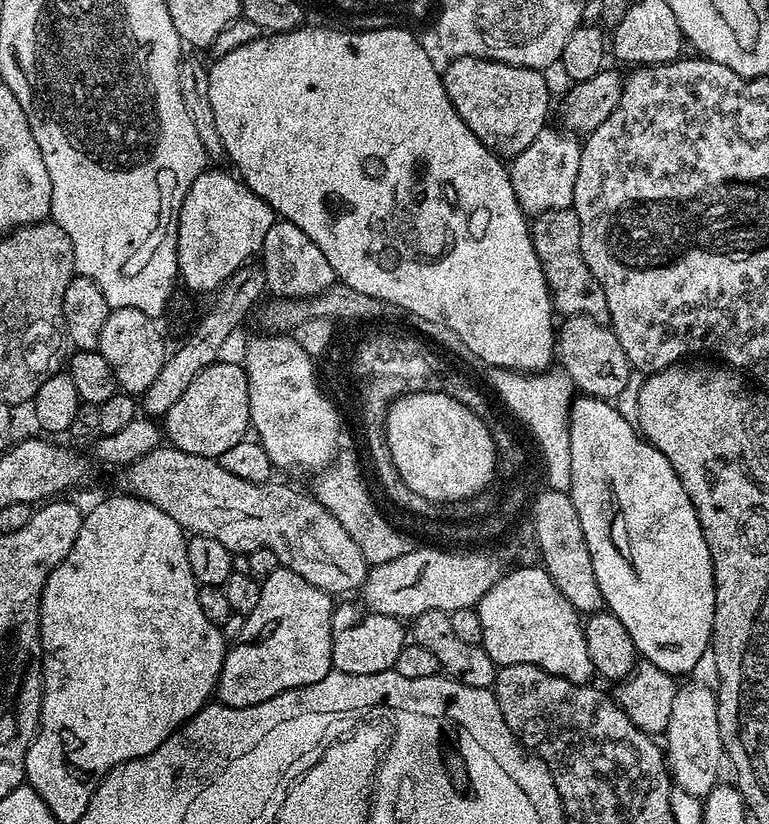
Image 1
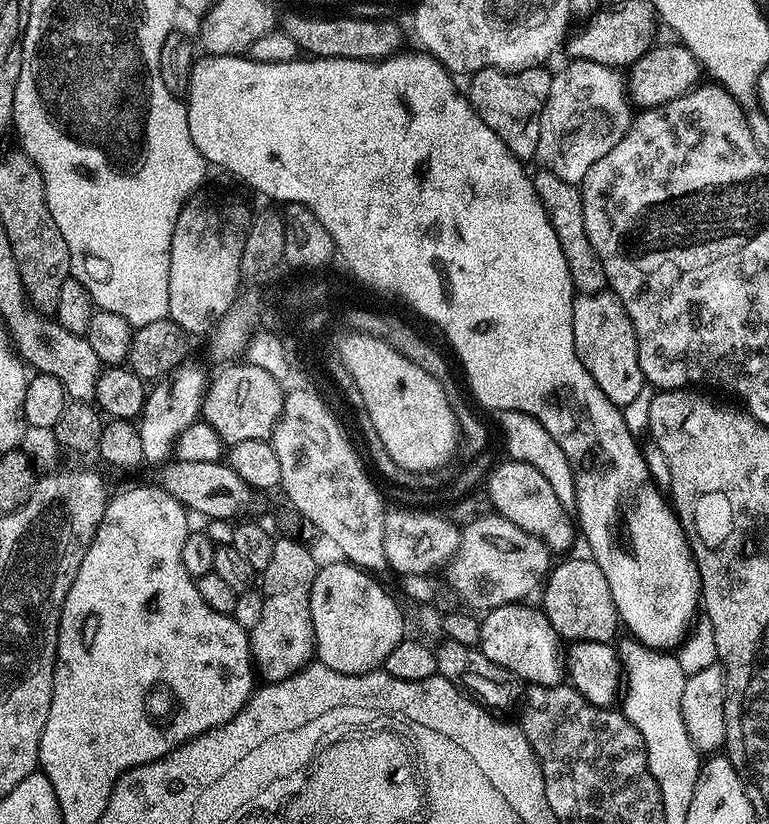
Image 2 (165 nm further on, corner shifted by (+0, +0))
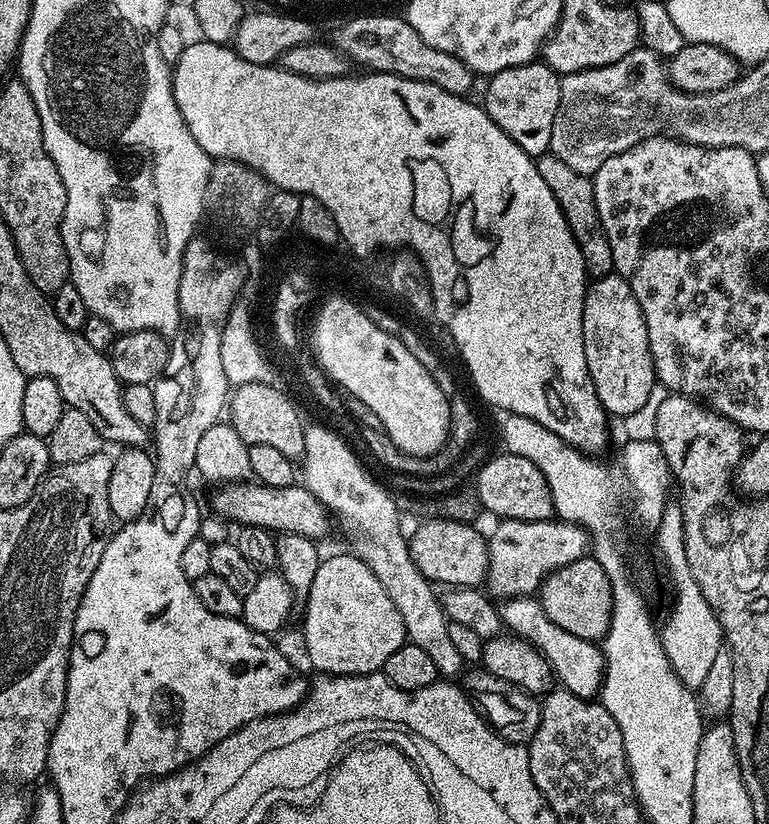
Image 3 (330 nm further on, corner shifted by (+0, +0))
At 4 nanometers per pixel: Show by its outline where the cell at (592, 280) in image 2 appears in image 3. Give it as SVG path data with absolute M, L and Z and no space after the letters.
M551 154L537 156L535 161L538 166L538 174L542 174L542 179L546 181L546 186L550 186L550 194L554 194L554 198L558 202L558 206L578 242L578 250L582 250L585 273L592 278L613 275L610 242L600 225L591 179L578 174L578 170L570 170L570 166L566 166L566 162L562 162L562 158Z

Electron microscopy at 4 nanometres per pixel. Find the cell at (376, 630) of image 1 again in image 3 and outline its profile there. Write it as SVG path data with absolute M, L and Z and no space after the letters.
M347 554L348 556L332 556L321 559L318 566L318 574L314 574L314 582L310 582L310 590L306 594L308 605L304 608L304 648L308 651L308 660L317 669L320 674L330 676L365 676L371 672L378 672L383 669L386 658L390 658L390 654L394 654L394 650L398 650L398 646L402 646L406 642L406 626L402 622L402 614L398 614L398 606L394 606L394 602L390 602L390 594L386 594L386 590L382 590L382 582L378 582L376 575L370 570L370 566L366 566L366 562L355 554Z

